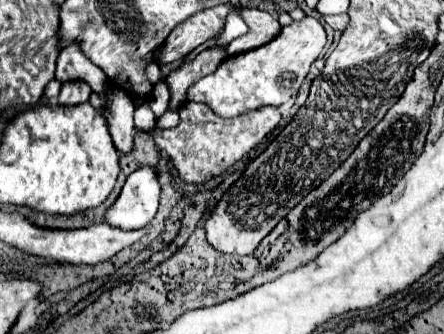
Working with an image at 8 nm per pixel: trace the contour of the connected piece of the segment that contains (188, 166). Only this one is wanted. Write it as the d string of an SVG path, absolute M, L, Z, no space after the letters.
M185 103L179 111L181 123L175 129L157 129L153 133L159 149L173 161L179 177L185 183L207 183L209 179L225 173L233 163L247 155L255 145L259 145L279 123L281 113L277 107L263 107L255 113L245 113L243 117L223 119L215 117L211 109L199 103Z

